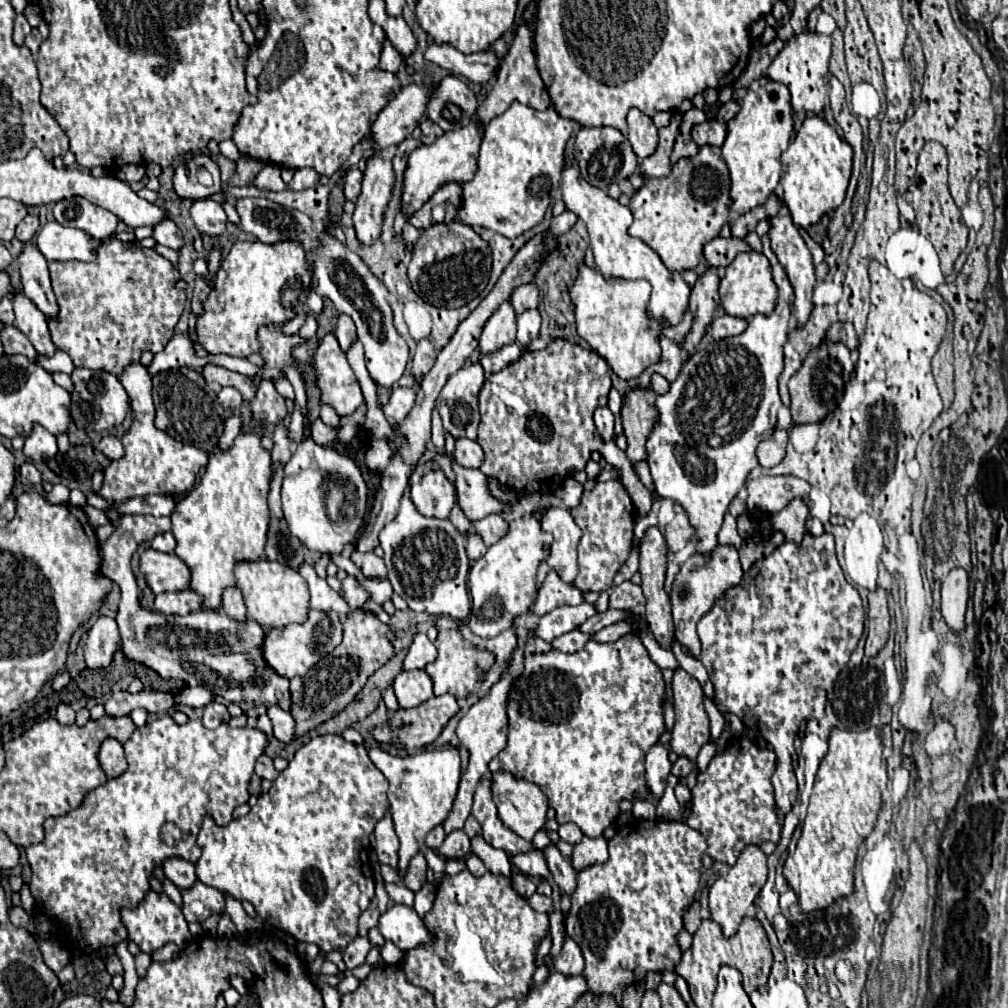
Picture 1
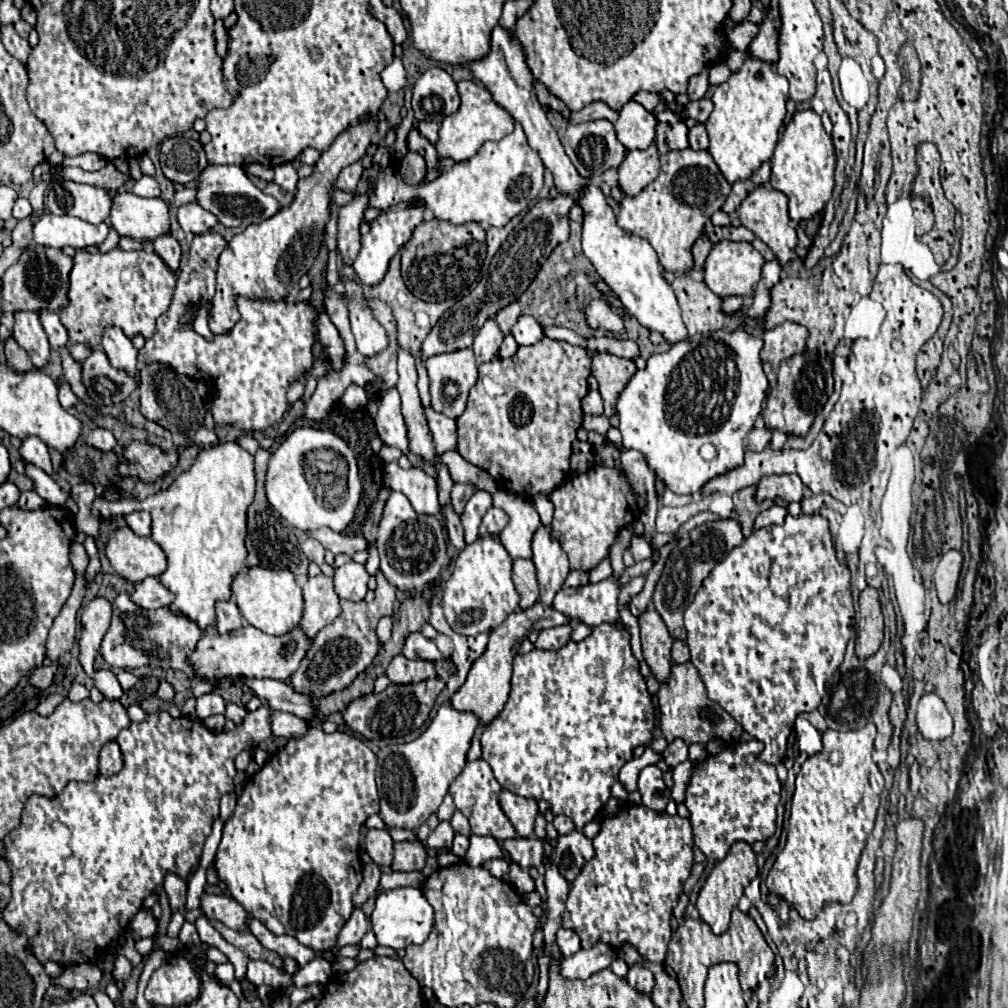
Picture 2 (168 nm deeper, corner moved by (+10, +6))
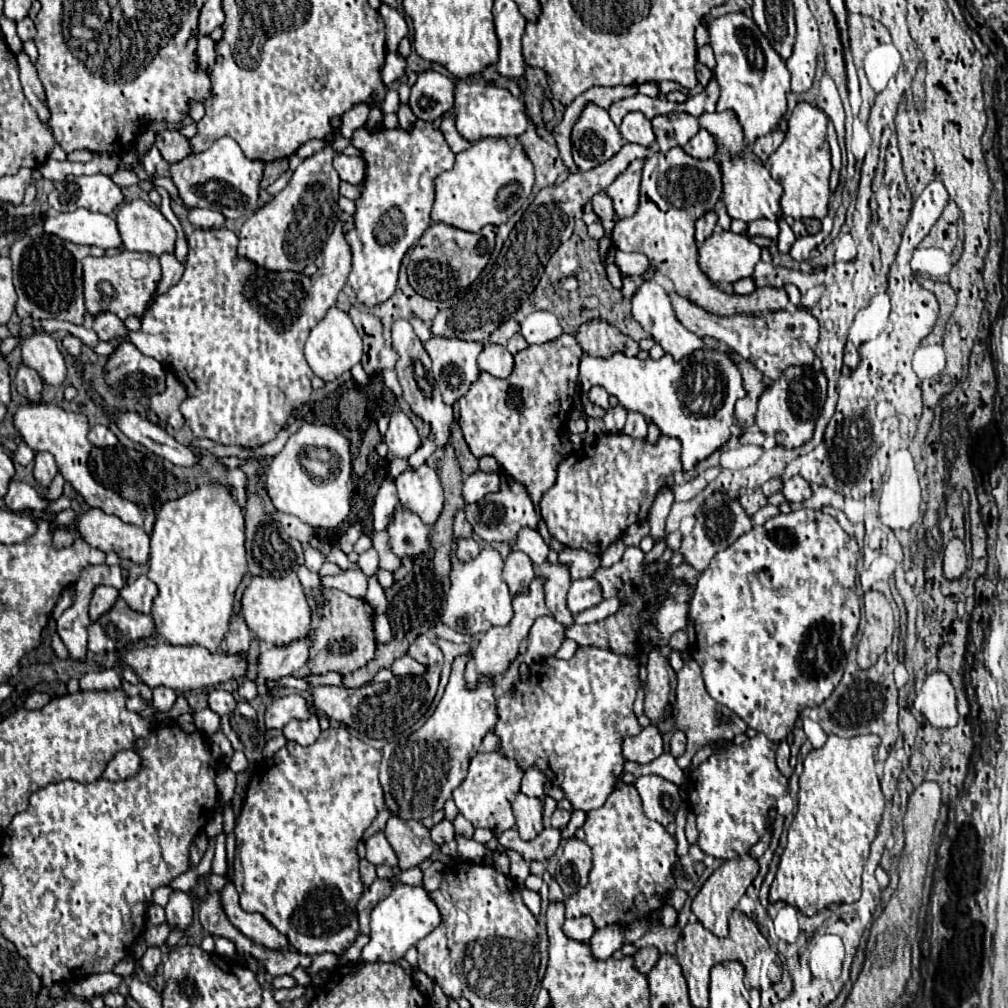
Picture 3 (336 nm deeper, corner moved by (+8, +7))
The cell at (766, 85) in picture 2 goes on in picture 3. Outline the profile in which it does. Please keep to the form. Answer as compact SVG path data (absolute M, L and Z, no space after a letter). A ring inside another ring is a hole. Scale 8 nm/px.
M731 13L713 19L709 25L711 47L717 59L715 79L721 89L717 101L717 113L733 111L743 127L743 143L749 147L759 137L769 135L777 129L781 117L787 111L787 91L789 91L789 71L785 61L775 53L775 49L763 39L755 21L743 13Z

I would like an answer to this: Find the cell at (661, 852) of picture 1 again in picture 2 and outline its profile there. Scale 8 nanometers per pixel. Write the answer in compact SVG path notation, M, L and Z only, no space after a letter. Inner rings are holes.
M621 804L619 812L601 820L597 838L593 838L595 856L583 866L581 874L571 886L567 906L563 912L563 928L571 928L581 936L581 946L591 948L603 940L611 946L621 948L625 942L637 946L639 954L649 962L661 964L667 954L671 938L671 912L683 890L683 882L693 866L693 834L687 818L653 812L643 804Z

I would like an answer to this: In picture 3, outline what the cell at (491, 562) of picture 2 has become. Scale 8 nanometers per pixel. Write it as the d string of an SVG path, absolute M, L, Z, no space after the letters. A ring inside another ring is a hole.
M487 547L481 553L461 563L451 571L451 587L447 591L447 607L441 615L441 621L457 633L463 635L481 635L495 625L507 625L513 617L511 609L511 593L507 583L503 581L503 557L499 551Z

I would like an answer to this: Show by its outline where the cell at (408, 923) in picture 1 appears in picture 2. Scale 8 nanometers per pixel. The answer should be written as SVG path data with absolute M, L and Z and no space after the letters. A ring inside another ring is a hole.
M411 886L381 892L375 902L375 910L371 914L373 932L377 936L379 946L389 946L395 950L407 948L409 944L423 944L433 928L433 922L435 918L431 904L425 900L419 888L411 888Z

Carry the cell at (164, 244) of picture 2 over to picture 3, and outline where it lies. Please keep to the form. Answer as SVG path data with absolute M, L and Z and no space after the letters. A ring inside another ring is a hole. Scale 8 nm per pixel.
M163 253L163 255L159 257L159 261L161 261L163 277L161 277L161 283L159 283L155 295L159 295L159 293L167 291L169 287L173 287L173 285L181 279L181 275L183 275L183 271L185 271L185 267L179 263L179 259L177 259L173 253Z

